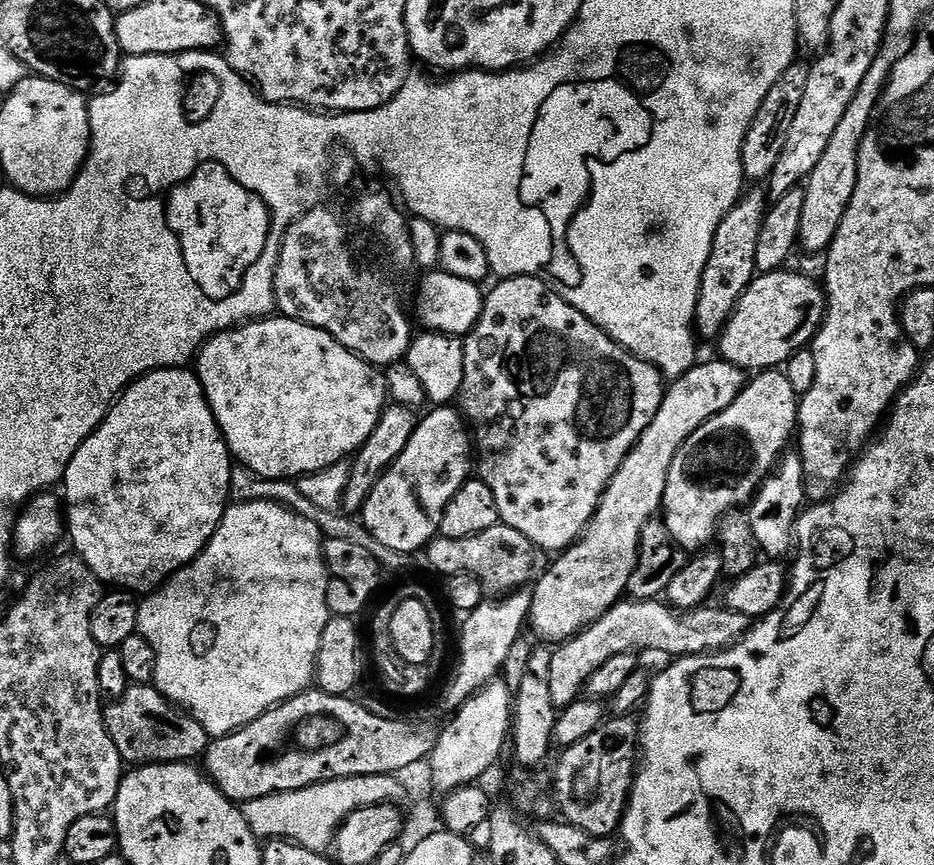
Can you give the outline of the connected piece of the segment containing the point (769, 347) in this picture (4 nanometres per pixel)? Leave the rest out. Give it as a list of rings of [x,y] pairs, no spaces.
[[[765,272],[757,275],[752,285],[740,296],[728,325],[718,337],[719,355],[734,366],[759,374],[776,370],[788,363],[795,352],[811,345],[824,321],[824,289],[800,272]]]

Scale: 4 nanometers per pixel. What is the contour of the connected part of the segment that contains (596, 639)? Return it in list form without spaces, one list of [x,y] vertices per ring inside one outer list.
[[[621,599],[619,604],[613,606],[606,614],[602,614],[602,618],[598,618],[598,622],[594,622],[584,631],[579,632],[577,636],[573,636],[572,639],[564,641],[552,652],[552,661],[550,662],[550,702],[554,702],[554,706],[558,710],[569,708],[574,701],[581,699],[582,693],[587,689],[588,679],[598,670],[598,666],[603,666],[605,662],[610,662],[610,658],[614,658],[618,654],[631,653],[635,644],[640,648],[653,648],[656,652],[669,652],[669,657],[672,658],[706,656],[731,648],[748,631],[750,621],[747,616],[732,612],[723,606],[712,607],[701,606],[692,609],[690,612],[677,612],[659,599]]]

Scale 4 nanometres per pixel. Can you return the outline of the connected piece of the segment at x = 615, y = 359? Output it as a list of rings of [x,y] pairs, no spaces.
[[[515,276],[509,280],[501,279],[500,284],[484,297],[484,309],[478,318],[476,327],[468,333],[464,340],[466,350],[466,378],[462,378],[462,390],[458,397],[458,408],[465,421],[470,425],[471,435],[474,437],[474,448],[478,453],[478,479],[490,486],[494,500],[498,502],[500,523],[518,530],[518,534],[526,534],[530,542],[537,549],[544,548],[551,554],[567,552],[592,523],[594,514],[608,489],[608,483],[622,466],[622,462],[632,453],[632,447],[640,440],[640,435],[650,426],[654,414],[658,414],[658,406],[662,406],[666,381],[660,371],[639,360],[631,352],[625,350],[605,334],[601,328],[594,326],[570,302],[566,302],[546,282],[533,276]]]

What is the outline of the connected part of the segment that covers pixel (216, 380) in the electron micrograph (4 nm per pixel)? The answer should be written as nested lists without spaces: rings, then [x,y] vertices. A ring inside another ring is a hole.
[[[279,314],[250,322],[245,326],[237,326],[213,337],[197,355],[194,361],[194,371],[200,377],[208,404],[216,416],[224,440],[228,443],[228,451],[231,452],[233,461],[246,468],[253,477],[261,480],[296,482],[303,476],[314,475],[316,472],[324,471],[335,464],[345,463],[349,458],[355,457],[362,445],[370,438],[370,434],[374,434],[374,430],[380,425],[380,417],[384,415],[385,407],[390,400],[385,373],[376,365],[368,364],[362,357],[346,350],[346,346],[342,346],[334,337],[326,334],[326,330],[318,330],[314,326]]]

